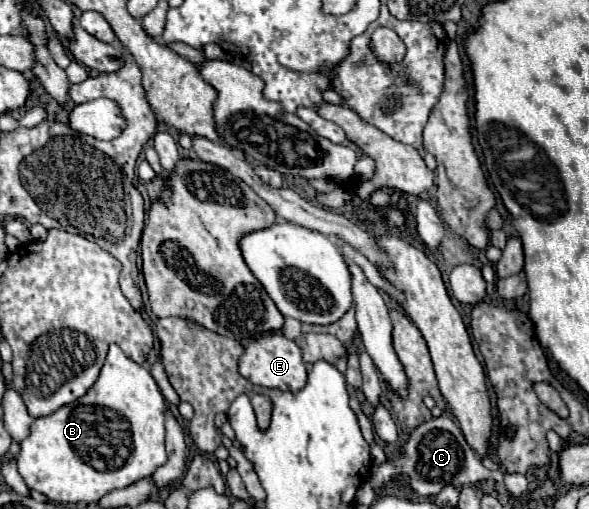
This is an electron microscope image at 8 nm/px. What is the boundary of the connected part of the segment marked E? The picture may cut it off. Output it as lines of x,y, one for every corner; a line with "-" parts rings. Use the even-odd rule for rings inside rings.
279,331
265,333
263,337
259,337
257,341
247,345
245,353
239,359
239,373
253,385
275,387
281,391
299,391
307,383
307,371
305,371
305,363
301,359
301,349
297,347
295,341
287,339

